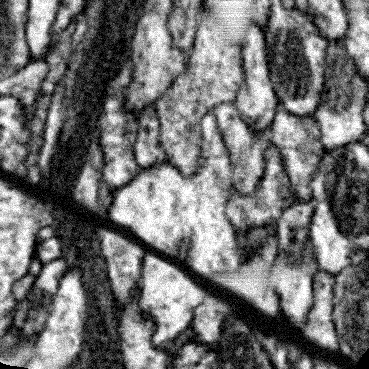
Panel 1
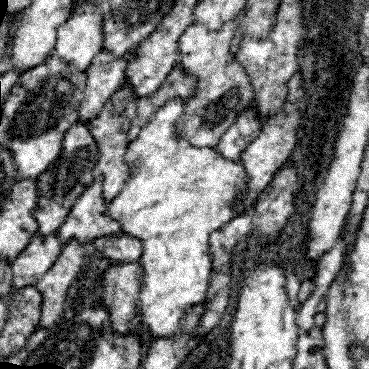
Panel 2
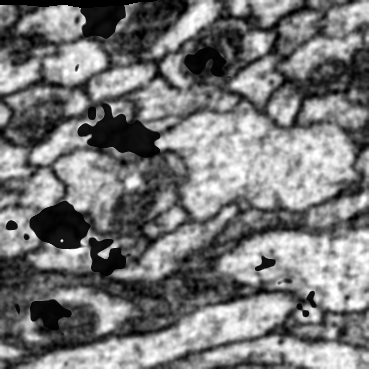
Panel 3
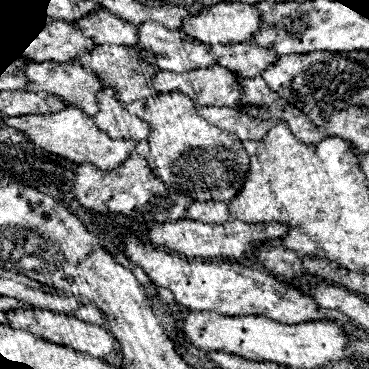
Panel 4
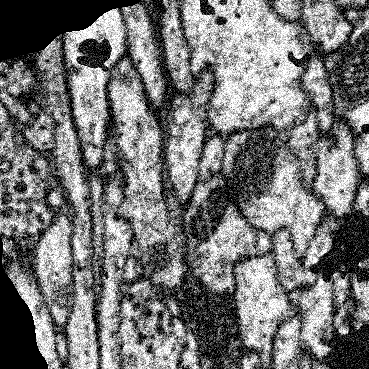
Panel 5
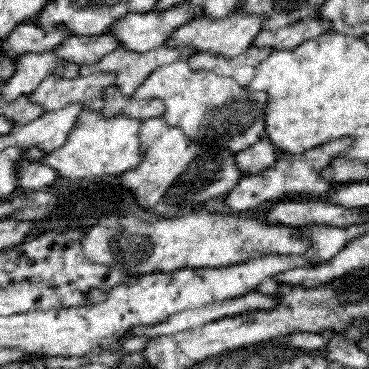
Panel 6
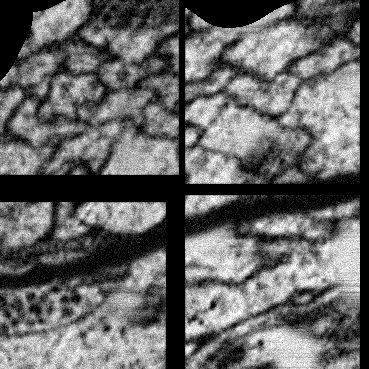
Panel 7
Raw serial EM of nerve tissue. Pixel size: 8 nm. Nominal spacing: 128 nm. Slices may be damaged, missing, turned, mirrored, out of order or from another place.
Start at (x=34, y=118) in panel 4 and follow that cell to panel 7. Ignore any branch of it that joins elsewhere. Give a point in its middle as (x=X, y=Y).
(x=142, y=170)

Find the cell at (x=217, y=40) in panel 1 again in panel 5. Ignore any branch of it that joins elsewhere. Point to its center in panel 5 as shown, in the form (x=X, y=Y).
(x=261, y=170)

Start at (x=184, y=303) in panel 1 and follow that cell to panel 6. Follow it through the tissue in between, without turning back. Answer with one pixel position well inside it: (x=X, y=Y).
(x=334, y=87)

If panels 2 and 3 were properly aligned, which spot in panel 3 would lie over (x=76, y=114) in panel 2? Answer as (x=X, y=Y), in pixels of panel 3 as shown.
(x=135, y=71)

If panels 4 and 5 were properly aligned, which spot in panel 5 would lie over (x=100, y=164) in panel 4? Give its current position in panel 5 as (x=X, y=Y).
(x=230, y=293)

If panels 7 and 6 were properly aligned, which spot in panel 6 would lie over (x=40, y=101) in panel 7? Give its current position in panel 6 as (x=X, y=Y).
(x=17, y=69)

